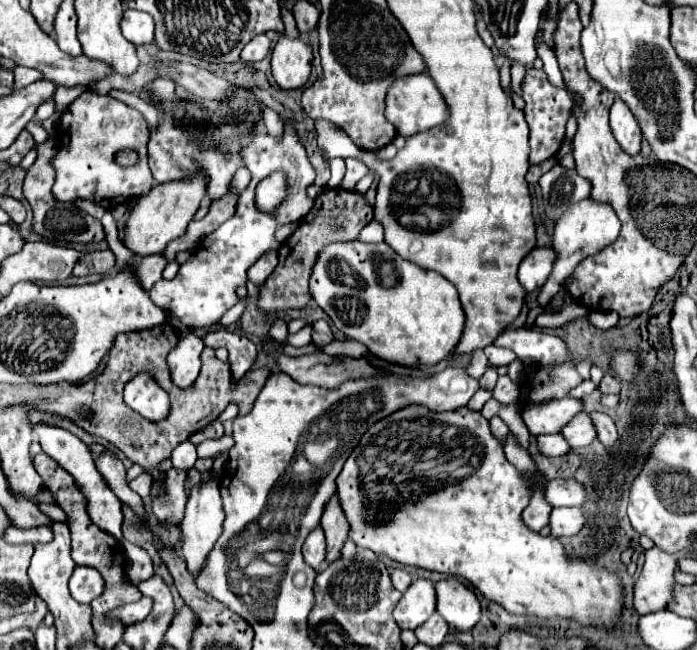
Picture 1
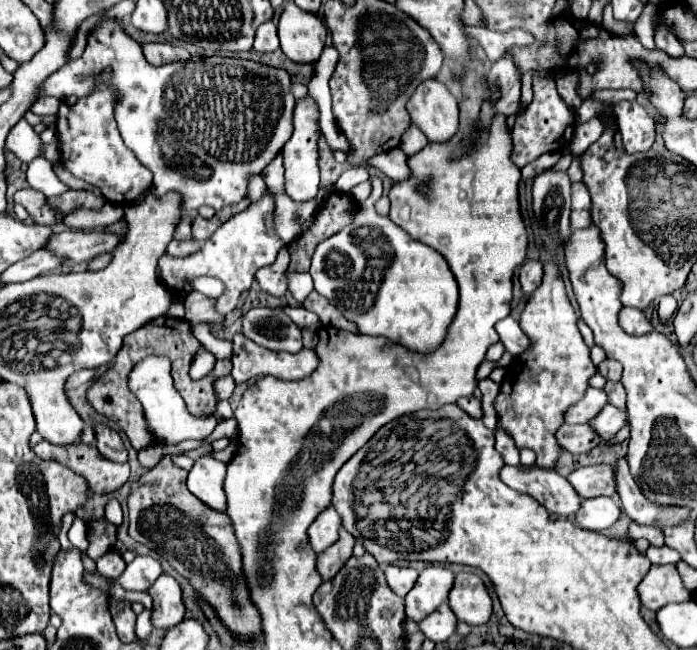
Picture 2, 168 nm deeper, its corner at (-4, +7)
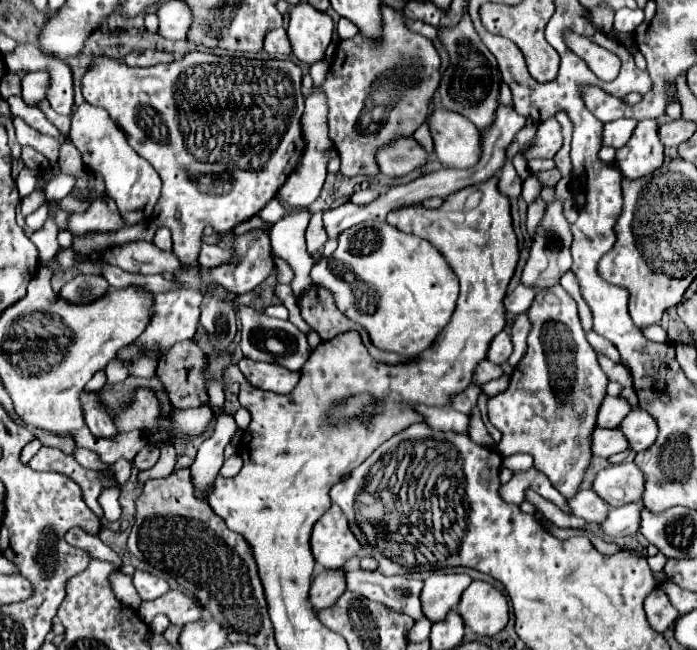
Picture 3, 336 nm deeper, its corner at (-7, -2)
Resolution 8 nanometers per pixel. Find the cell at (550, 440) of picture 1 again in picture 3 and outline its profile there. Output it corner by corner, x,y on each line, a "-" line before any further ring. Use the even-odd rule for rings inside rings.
596,428
592,434
592,452
594,456
602,456
602,458
610,458
612,454
630,450
630,442
628,438
622,434
620,428
614,430
602,430

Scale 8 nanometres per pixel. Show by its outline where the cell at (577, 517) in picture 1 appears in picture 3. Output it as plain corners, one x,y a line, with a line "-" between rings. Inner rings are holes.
632,502
626,506
618,506
612,508
608,512
606,522
602,524
604,532
612,538
618,536
632,536
638,532
638,522
640,522
640,512
642,512
642,504
640,502

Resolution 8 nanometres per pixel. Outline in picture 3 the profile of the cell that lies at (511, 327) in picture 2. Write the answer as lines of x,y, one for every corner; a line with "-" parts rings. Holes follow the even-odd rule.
500,332
500,334
490,342
486,360
488,360
488,362
494,362
494,364
502,364
502,362
506,362
506,360
510,358
510,354
512,354
510,336
508,336
508,332

